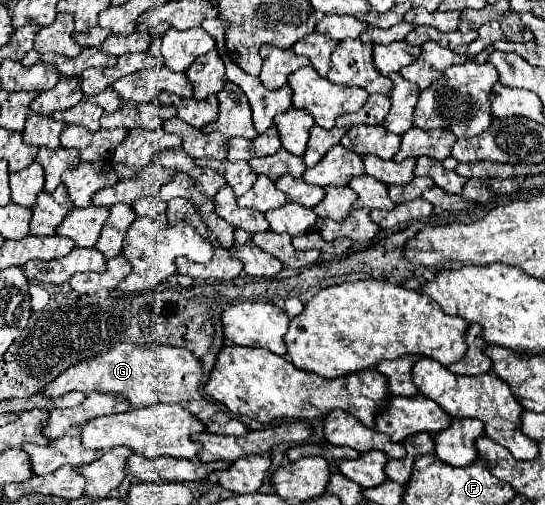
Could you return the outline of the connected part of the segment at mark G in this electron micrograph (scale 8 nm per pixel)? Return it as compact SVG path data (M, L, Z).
M118 344L108 354L94 358L92 362L80 362L70 368L66 368L56 380L46 384L44 396L58 398L66 392L110 392L124 396L132 408L148 408L158 402L162 404L180 404L186 408L194 418L198 418L206 432L214 434L232 434L232 436L246 436L246 426L230 418L228 414L220 412L220 406L212 400L208 400L200 392L202 382L202 368L200 362L194 358L192 352L186 348L174 348L174 346L160 346L160 344Z

